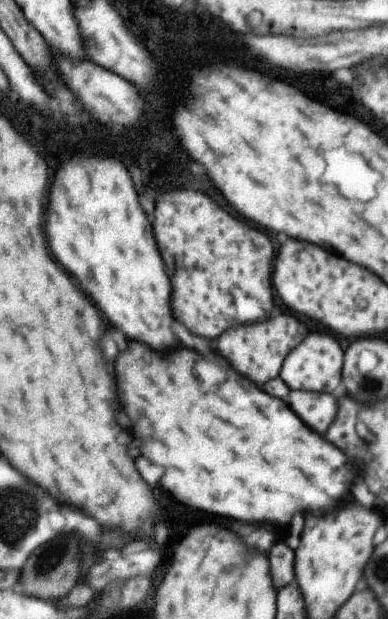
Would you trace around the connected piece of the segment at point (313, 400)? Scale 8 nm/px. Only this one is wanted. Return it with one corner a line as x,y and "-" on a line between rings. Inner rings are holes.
291,391
287,401
311,429
325,433
337,417
337,399
327,393
309,393
309,391

